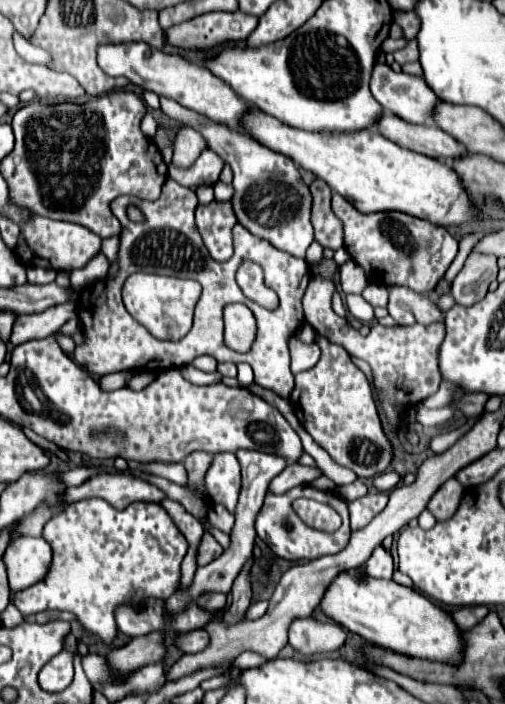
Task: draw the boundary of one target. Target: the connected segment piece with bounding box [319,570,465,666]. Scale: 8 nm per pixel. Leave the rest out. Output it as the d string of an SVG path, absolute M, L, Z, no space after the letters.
M349 570L347 574L339 574L333 580L333 586L329 586L325 592L319 608L347 630L381 648L409 658L445 662L449 666L463 664L465 638L461 636L461 628L455 624L451 614L417 590L395 584L393 580L381 582L361 574L359 570Z

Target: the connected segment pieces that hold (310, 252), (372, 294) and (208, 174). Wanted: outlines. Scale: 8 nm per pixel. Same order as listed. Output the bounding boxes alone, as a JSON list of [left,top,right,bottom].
[[306,242,323,266],[363,284,387,306],[169,150,223,186]]

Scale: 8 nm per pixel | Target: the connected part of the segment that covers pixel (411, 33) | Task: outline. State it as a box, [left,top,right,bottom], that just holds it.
[393,10,419,40]

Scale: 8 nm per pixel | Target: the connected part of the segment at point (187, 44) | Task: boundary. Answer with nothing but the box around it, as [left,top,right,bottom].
[165,12,257,52]

